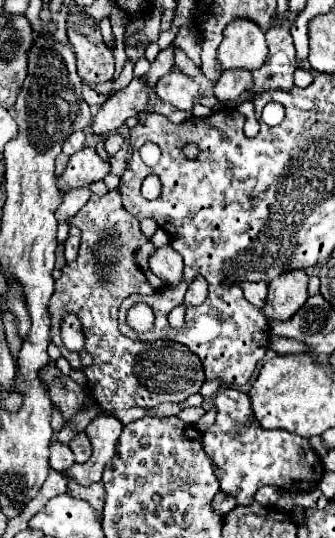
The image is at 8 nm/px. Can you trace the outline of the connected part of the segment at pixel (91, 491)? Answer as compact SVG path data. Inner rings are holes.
M67 478L67 488L69 488L69 496L73 496L73 498L77 498L77 500L87 500L97 512L103 510L105 488L103 488L101 482L89 484L89 486L81 486L81 484L77 484L73 478Z

